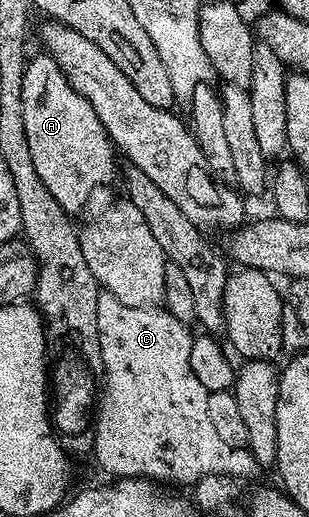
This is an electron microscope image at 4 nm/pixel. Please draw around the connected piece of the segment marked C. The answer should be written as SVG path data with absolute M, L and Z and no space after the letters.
M99 292L96 309L96 327L97 337L100 340L100 351L102 361L102 373L106 379L106 397L98 405L98 412L94 421L94 457L97 465L108 475L109 478L137 478L147 477L158 479L168 479L178 483L193 484L202 479L205 475L220 475L236 479L252 479L259 474L263 474L264 468L260 465L255 455L246 447L236 447L225 444L217 435L217 430L213 428L212 421L209 420L208 414L208 397L209 392L204 389L204 385L197 380L196 375L191 369L189 354L191 353L193 332L191 328L179 322L171 316L166 310L158 307L136 307L124 305L113 297L109 292Z

